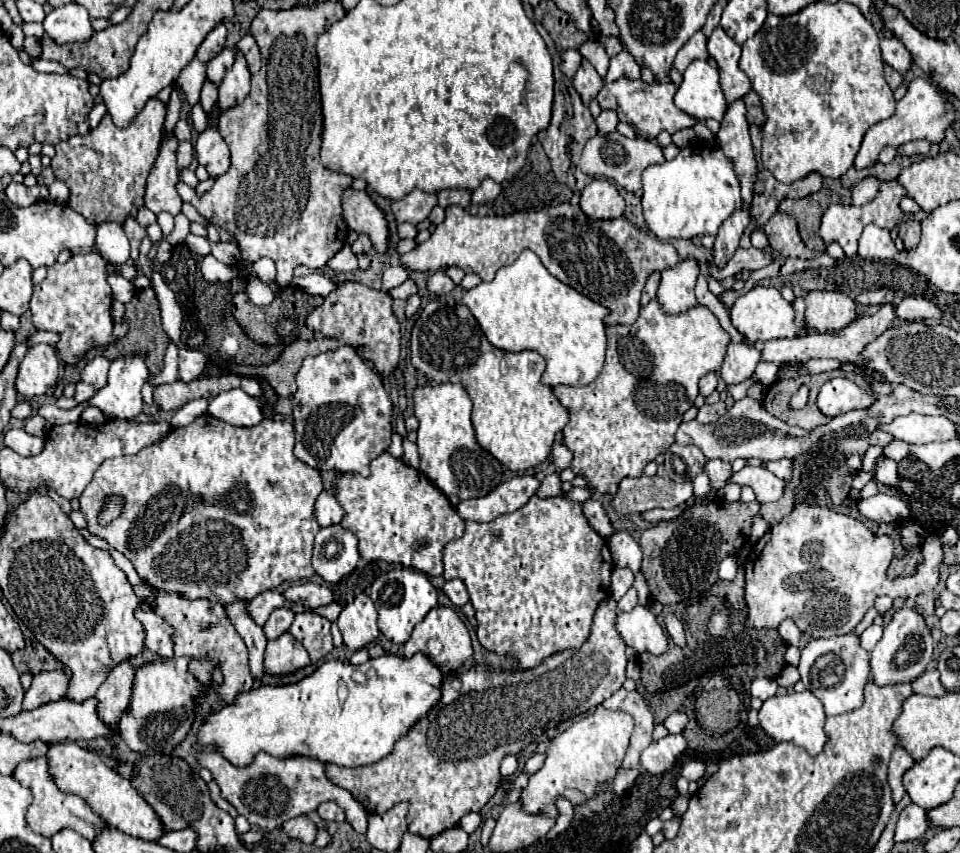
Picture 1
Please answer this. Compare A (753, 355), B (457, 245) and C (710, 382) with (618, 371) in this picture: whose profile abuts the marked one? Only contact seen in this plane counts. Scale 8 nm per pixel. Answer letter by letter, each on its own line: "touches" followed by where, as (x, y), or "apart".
A: touches (724, 356)
B: touches (630, 323)
C: touches (701, 377)

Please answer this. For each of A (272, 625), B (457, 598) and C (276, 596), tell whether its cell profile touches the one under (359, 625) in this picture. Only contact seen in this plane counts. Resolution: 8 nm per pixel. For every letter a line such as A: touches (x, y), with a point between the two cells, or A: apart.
A: apart
B: apart
C: apart

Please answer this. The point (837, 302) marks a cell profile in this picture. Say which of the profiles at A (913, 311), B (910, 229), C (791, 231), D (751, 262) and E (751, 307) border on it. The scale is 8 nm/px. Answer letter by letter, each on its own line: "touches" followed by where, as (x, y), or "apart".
A: apart
B: apart
C: apart
D: apart
E: touches (811, 327)

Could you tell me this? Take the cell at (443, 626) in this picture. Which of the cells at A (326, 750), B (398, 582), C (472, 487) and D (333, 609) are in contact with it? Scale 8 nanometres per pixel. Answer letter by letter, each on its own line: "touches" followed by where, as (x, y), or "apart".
A: touches (429, 660)
B: touches (418, 622)
C: apart
D: apart

